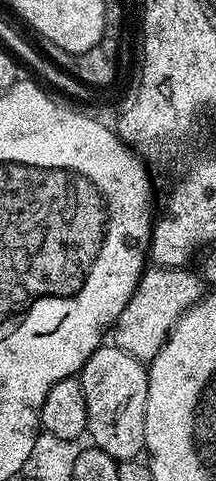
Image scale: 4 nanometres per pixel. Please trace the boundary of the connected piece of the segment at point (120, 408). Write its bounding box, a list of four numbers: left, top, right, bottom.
[80,344,149,462]

